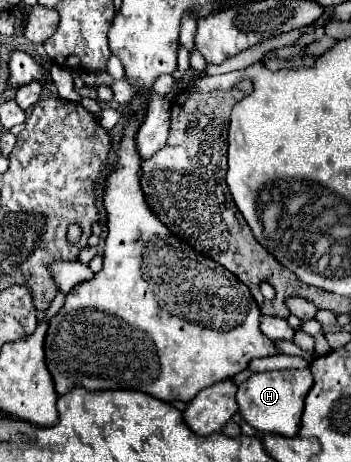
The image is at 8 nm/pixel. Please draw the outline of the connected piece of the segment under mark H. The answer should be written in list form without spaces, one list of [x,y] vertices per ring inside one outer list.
[[[284,369],[254,373],[248,381],[238,387],[236,401],[240,405],[240,415],[248,425],[262,433],[274,433],[284,437],[294,437],[300,433],[300,421],[304,411],[304,397],[312,387],[310,369]]]

